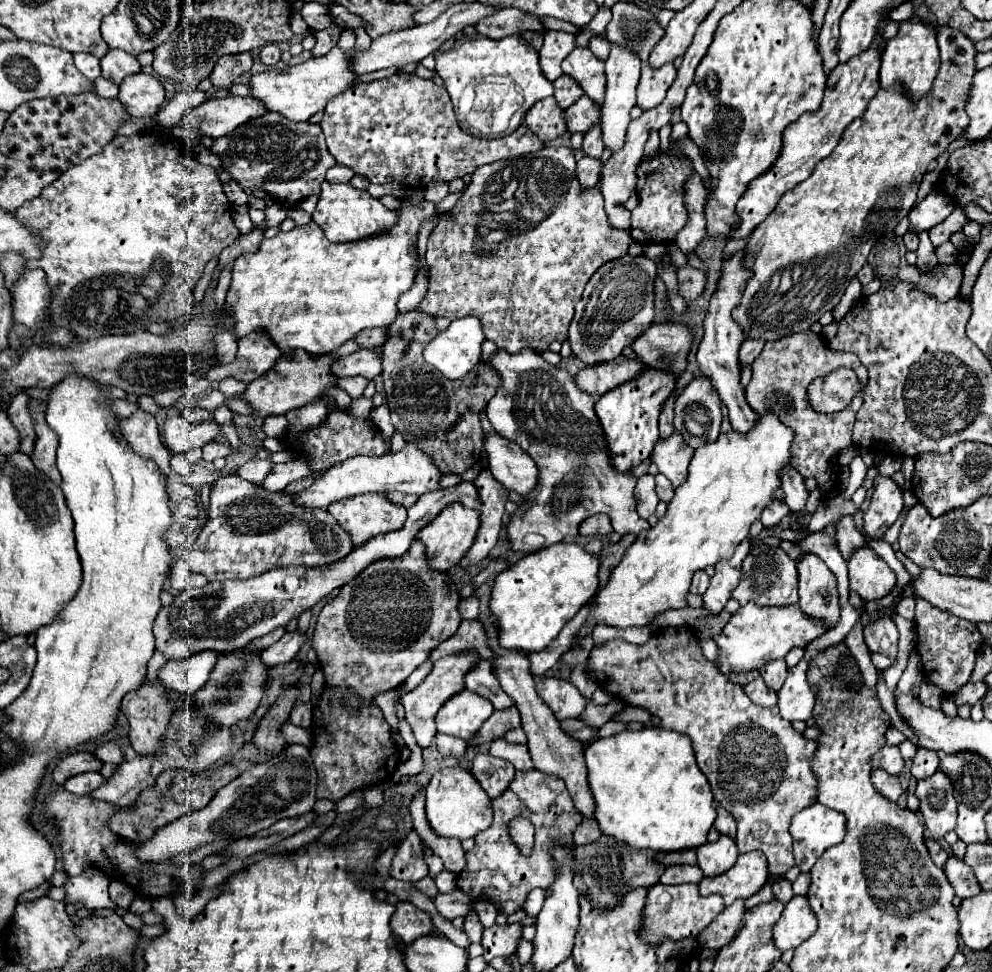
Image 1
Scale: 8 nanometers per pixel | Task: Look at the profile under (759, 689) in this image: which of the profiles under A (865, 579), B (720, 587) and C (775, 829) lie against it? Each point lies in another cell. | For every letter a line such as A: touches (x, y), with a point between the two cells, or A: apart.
A: apart
B: apart
C: touches (754, 702)

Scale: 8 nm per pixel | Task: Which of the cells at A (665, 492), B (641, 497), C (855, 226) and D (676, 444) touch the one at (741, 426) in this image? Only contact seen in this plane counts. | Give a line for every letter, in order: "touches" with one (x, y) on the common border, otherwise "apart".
A: apart
B: apart
C: touches (742, 294)
D: apart

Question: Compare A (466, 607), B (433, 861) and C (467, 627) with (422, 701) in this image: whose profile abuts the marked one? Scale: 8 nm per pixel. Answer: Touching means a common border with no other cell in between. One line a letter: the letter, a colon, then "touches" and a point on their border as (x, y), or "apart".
A: apart
B: apart
C: touches (460, 652)

